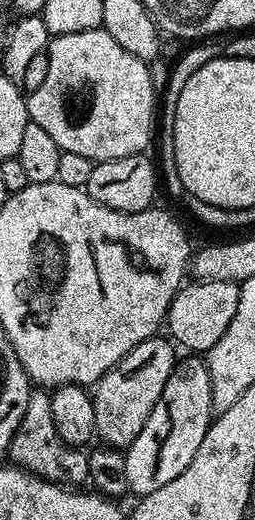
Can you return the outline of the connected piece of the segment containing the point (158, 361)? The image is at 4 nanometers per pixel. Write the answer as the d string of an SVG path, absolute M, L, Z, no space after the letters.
M155 335L144 339L144 343L136 343L136 347L116 363L116 367L108 370L92 386L96 411L94 431L101 444L125 451L132 439L140 435L144 423L148 423L148 415L152 415L152 407L156 407L160 395L164 395L164 383L168 383L168 375L172 375L176 364L175 346L163 337Z

